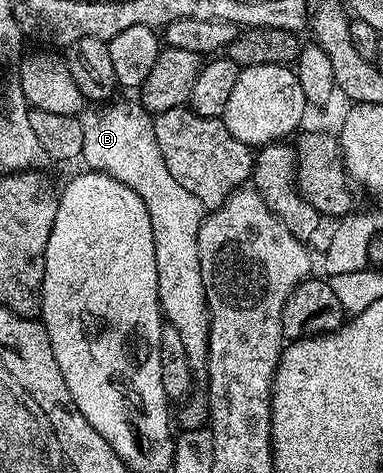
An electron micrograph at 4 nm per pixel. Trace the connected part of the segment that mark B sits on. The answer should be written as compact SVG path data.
M138 102L108 105L112 104L88 108L79 115L82 124L80 158L89 171L110 176L142 196L154 232L160 313L167 325L178 328L193 371L203 371L208 360L208 305L198 260L198 232L206 217L205 208L198 196L186 192L186 188L170 176L170 168L166 168L166 160L162 160L162 148L158 148L154 136L153 115Z

